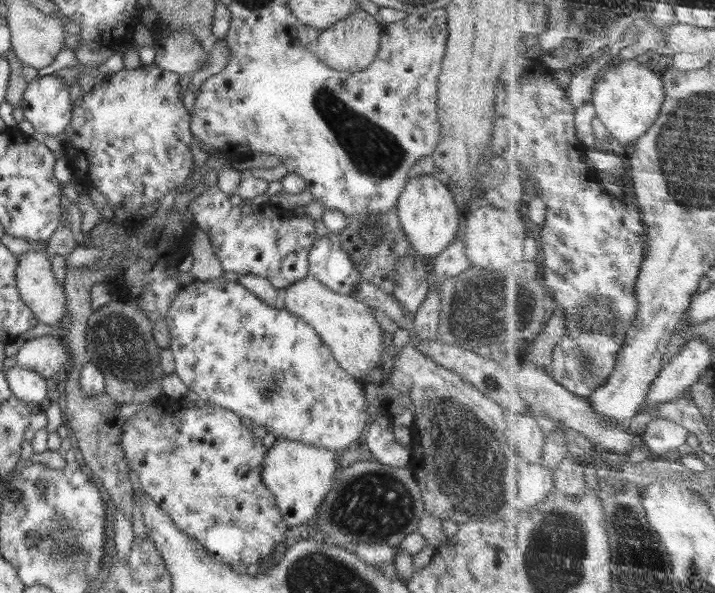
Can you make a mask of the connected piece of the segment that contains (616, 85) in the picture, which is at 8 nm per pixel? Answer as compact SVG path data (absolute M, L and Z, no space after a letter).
M632 59L606 68L595 84L592 96L597 117L604 122L611 135L622 144L635 144L660 119L667 102L667 87L663 74L652 69L647 63L640 64L638 60Z

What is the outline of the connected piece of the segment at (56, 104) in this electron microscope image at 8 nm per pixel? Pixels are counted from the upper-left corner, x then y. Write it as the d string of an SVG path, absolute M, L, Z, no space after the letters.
M53 75L34 77L23 94L24 117L39 136L58 136L70 125L74 103L68 86Z

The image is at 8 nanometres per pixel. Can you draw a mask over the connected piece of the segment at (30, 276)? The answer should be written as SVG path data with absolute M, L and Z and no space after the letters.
M24 252L17 256L16 288L20 298L30 307L38 322L58 327L62 317L67 314L66 294L62 284L58 284L52 271L51 258L45 253Z

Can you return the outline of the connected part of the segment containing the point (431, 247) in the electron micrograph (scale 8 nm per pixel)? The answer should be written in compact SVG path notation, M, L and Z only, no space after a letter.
M414 172L404 185L396 208L406 237L427 264L430 264L436 255L442 253L460 235L458 223L462 211L459 203L453 198L451 190L448 190L448 187L434 175Z

